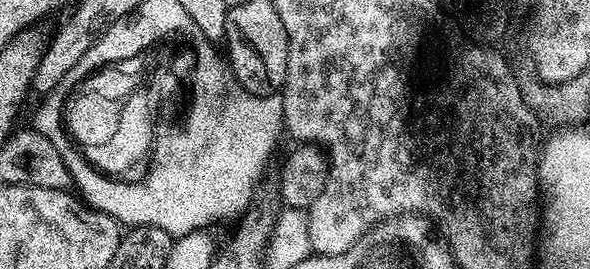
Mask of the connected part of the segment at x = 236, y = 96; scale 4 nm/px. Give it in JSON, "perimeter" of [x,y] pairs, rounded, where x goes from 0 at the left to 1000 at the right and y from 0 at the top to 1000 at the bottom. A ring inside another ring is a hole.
{"perimeter":[[[124,245],[90,338],[71,361],[63,472],[97,543],[97,572],[110,587],[125,695],[134,695],[132,725],[149,770],[192,807],[203,836],[271,848],[292,885],[349,851],[363,803],[410,792],[441,680],[439,651],[459,580],[469,491],[478,487],[478,353],[425,357],[398,335],[392,357],[392,431],[378,431],[383,379],[371,346],[347,327],[331,457],[286,528],[264,535],[261,621],[249,654],[225,684],[181,688],[180,669],[164,658],[151,602],[120,565],[120,535],[100,491],[100,372],[107,372],[107,338],[119,320],[120,294],[134,286],[134,253]]]}

